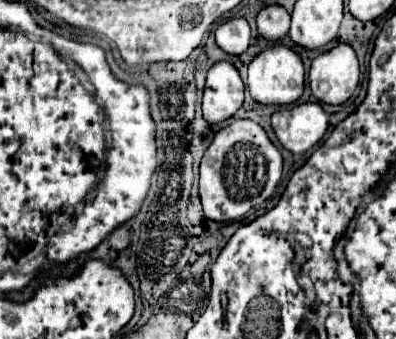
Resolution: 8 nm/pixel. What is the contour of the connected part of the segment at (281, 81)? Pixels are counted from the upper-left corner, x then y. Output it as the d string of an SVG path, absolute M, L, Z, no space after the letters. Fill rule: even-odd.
M274 45L272 49L256 55L248 65L246 89L252 99L262 105L290 105L298 101L304 91L304 65L298 53L284 45Z

